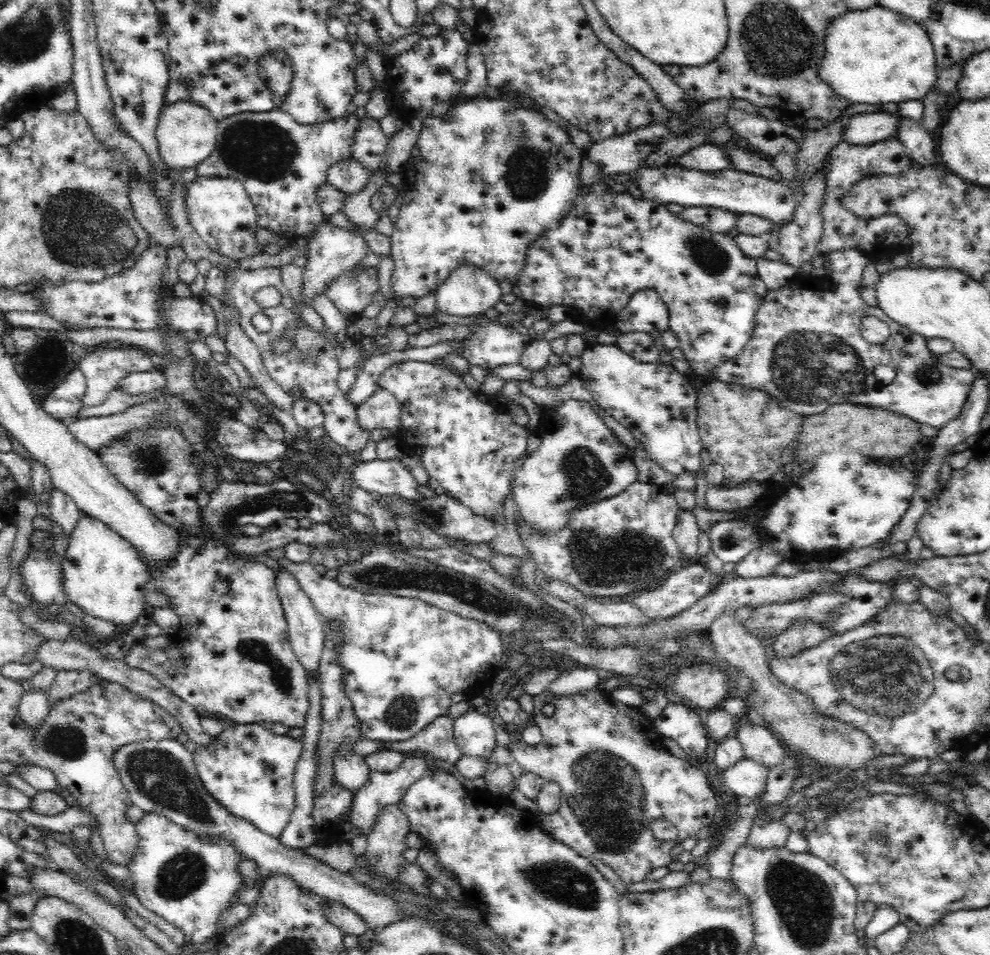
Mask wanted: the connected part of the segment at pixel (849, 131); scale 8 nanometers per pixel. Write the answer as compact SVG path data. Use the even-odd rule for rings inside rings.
M898 113L856 114L843 124L841 140L860 146L884 140L893 136L898 120Z

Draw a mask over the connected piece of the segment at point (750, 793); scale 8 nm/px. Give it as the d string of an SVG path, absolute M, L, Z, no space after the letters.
M742 758L731 767L724 769L721 779L725 788L734 798L745 796L757 799L758 793L765 790L768 768L762 763Z

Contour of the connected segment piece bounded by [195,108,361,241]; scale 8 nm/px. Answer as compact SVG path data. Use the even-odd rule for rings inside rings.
M278 108L268 113L234 114L224 118L224 121L218 121L215 149L195 166L196 175L230 178L242 183L255 207L257 226L293 241L324 223L326 216L320 208L316 194L329 182L330 166L351 158L349 150L357 137L360 122L356 114L347 113L340 119L304 125Z

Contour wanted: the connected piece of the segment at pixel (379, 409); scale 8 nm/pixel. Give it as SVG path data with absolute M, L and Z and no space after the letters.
M378 387L366 402L355 407L356 424L366 432L384 428L388 430L390 437L395 437L401 427L400 406L391 392Z

